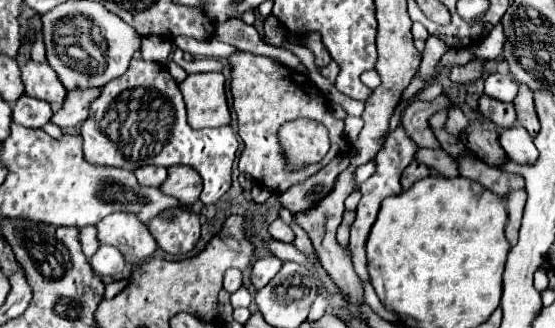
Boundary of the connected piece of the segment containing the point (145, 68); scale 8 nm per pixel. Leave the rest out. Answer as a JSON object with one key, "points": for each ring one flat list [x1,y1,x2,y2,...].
{"points":[[133,58,129,64,129,70,121,78,109,82,109,86,103,86,99,98,91,102,89,118,81,126,81,136,83,136,85,160,97,166,115,166,115,168,127,168,127,170,135,170,141,164,155,164,163,168,169,168,175,164,191,166,203,178,203,192,199,196,203,204,215,204,231,188,231,166,239,146,231,126,193,130,185,118,185,104,183,104,179,86,175,84,167,68,157,62]]}

